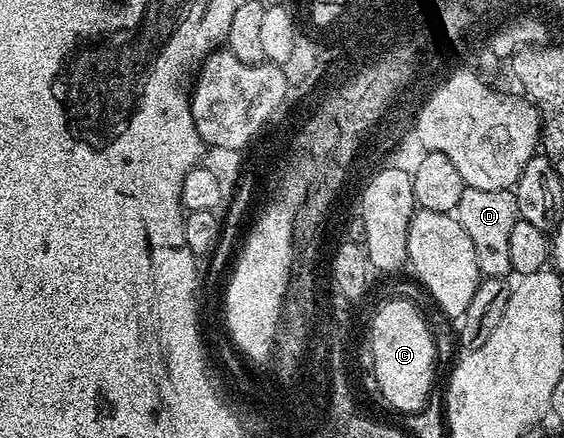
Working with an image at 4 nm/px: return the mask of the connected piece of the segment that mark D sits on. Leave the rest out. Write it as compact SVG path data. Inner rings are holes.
M467 186L460 196L456 217L460 228L464 228L472 239L479 275L482 278L506 278L511 273L512 264L508 256L508 236L512 233L512 227L520 221L513 189L485 190Z

